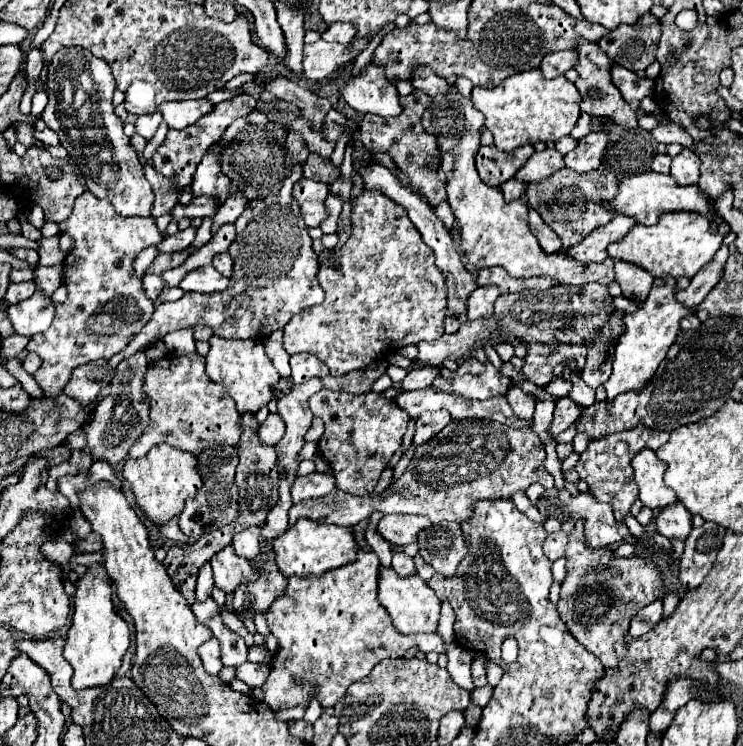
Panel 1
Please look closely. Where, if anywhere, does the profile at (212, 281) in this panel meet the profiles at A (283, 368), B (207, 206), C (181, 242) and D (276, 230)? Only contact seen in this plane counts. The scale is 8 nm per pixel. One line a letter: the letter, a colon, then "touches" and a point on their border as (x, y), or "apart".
A: apart
B: apart
C: apart
D: touches (209, 292)

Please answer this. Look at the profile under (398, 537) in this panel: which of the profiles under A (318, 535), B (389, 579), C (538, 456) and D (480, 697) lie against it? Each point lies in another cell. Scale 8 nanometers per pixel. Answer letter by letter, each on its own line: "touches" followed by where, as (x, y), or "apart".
A: apart
B: apart
C: touches (411, 514)
D: apart

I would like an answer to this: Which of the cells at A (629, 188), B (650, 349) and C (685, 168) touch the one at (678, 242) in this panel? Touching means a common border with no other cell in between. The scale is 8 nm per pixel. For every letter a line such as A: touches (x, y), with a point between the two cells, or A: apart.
A: touches (682, 212)
B: touches (666, 276)
C: apart

